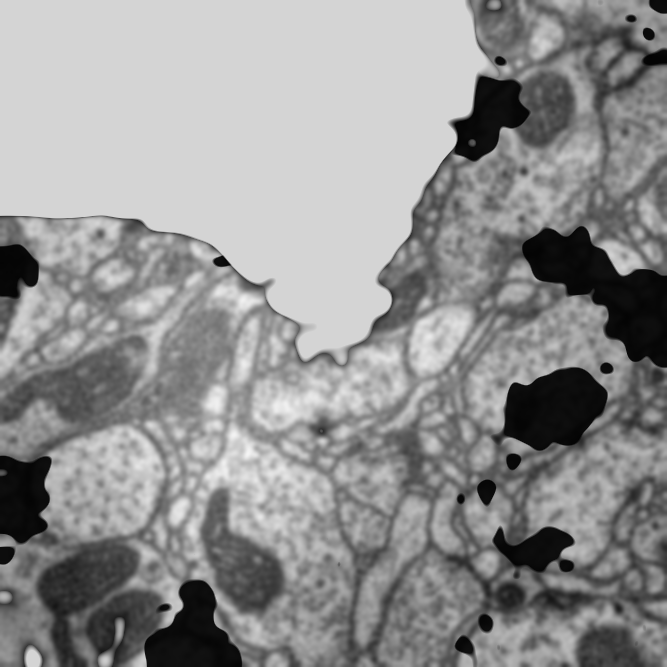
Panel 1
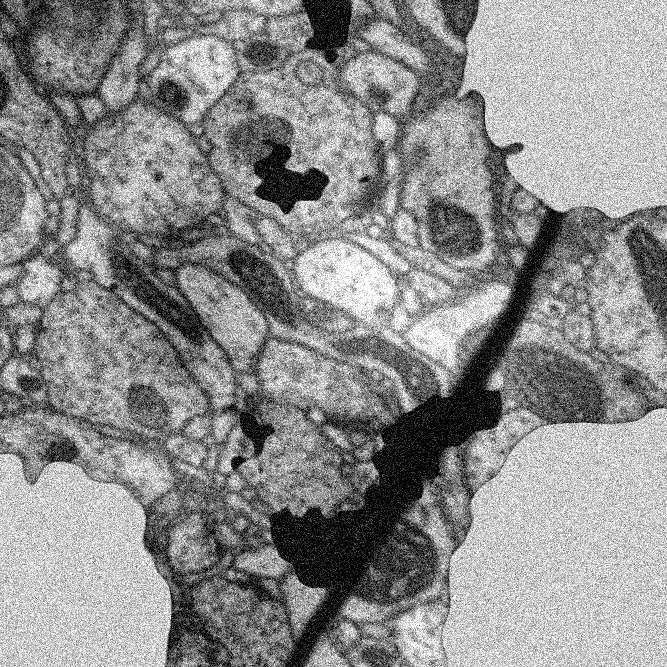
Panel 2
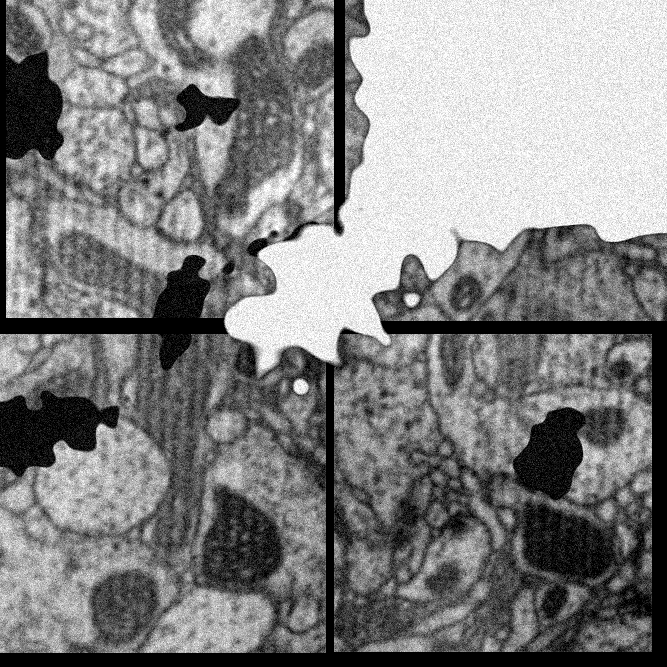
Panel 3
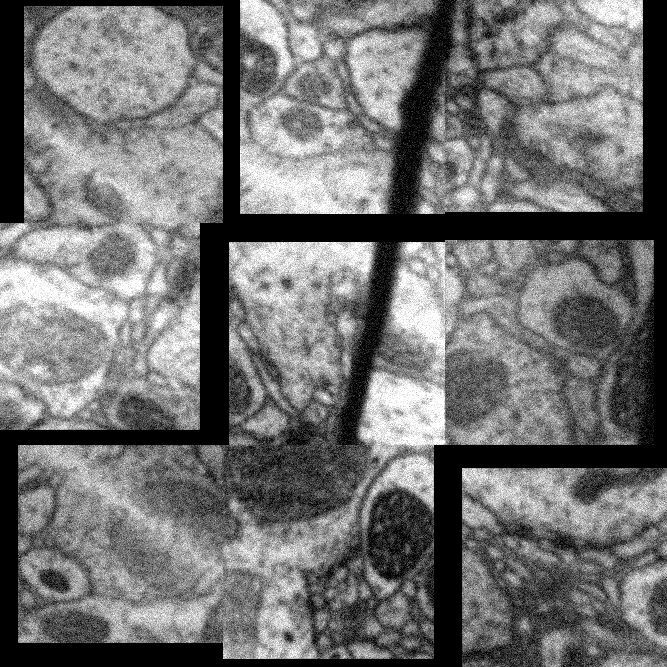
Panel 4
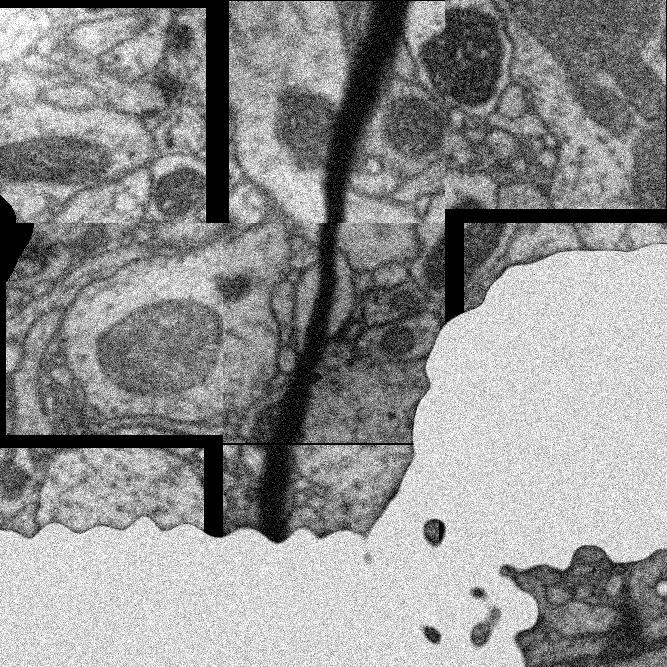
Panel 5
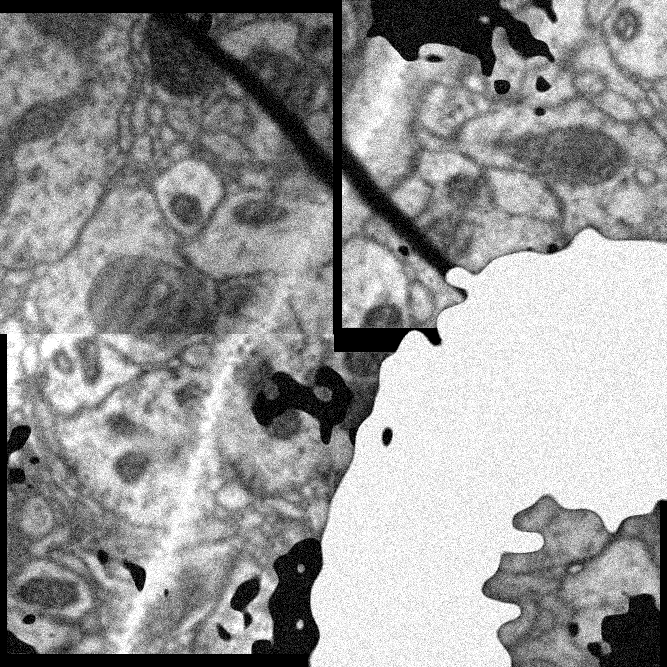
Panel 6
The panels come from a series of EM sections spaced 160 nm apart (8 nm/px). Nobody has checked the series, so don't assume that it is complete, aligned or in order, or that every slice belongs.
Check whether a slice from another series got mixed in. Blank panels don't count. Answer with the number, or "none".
none

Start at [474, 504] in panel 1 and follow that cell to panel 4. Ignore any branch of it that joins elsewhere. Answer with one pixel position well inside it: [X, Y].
[665, 603]

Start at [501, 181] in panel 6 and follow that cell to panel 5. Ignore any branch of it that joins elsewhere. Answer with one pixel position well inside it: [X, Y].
[117, 207]

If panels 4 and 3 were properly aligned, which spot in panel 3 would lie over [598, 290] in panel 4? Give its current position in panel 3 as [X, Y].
[324, 24]

